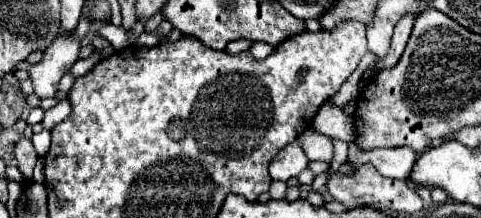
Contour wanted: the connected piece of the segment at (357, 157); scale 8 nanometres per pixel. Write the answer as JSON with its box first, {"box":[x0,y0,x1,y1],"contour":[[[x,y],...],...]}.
{"box":[348,143,414,179],"contour":[[[350,143],[350,155],[348,161],[354,169],[358,169],[364,163],[372,163],[380,175],[392,177],[392,179],[410,179],[412,167],[414,167],[414,153],[408,147],[398,149],[376,149],[376,151],[356,151],[356,145]]]}

